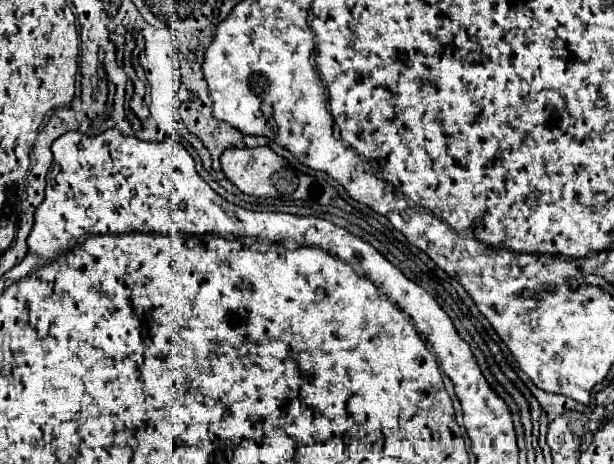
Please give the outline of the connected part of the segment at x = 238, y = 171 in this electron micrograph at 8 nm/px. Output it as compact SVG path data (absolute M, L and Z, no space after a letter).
M258 146L250 150L224 150L220 162L222 162L222 172L226 174L226 178L234 186L238 186L244 194L250 194L250 196L262 196L262 198L288 196L288 194L294 194L300 186L298 172L268 146L266 148Z

